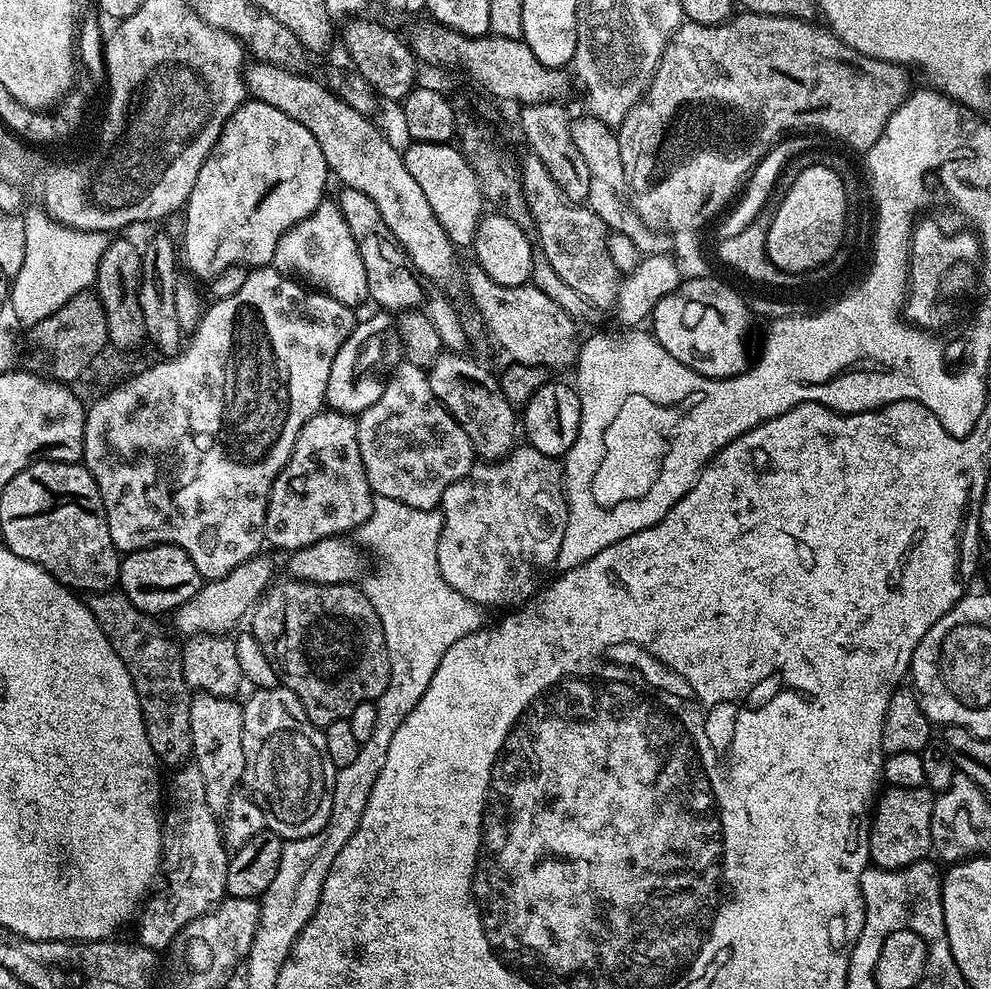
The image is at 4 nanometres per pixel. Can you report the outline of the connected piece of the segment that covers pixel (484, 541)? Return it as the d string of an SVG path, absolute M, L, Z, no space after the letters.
M530 446L520 447L513 447L500 460L473 463L461 480L449 486L439 507L444 514L444 525L438 538L440 573L468 600L481 606L493 604L496 608L504 608L500 610L522 605L540 591L540 575L555 565L568 521L568 497L564 490L561 461Z

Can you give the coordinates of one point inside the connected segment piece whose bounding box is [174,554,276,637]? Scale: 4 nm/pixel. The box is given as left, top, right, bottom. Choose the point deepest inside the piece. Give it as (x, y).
(220, 604)

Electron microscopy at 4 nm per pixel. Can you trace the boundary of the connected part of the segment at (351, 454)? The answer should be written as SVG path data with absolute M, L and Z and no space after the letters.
M321 410L302 426L286 466L274 478L266 506L264 539L291 554L327 536L351 533L372 513L373 499L358 450L356 420L344 412Z

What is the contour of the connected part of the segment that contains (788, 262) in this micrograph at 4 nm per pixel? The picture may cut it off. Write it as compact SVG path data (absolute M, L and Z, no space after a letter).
M813 162L795 179L770 225L766 250L770 261L782 271L798 274L827 265L845 243L844 226L849 223L846 212L846 191L842 179L819 162Z

